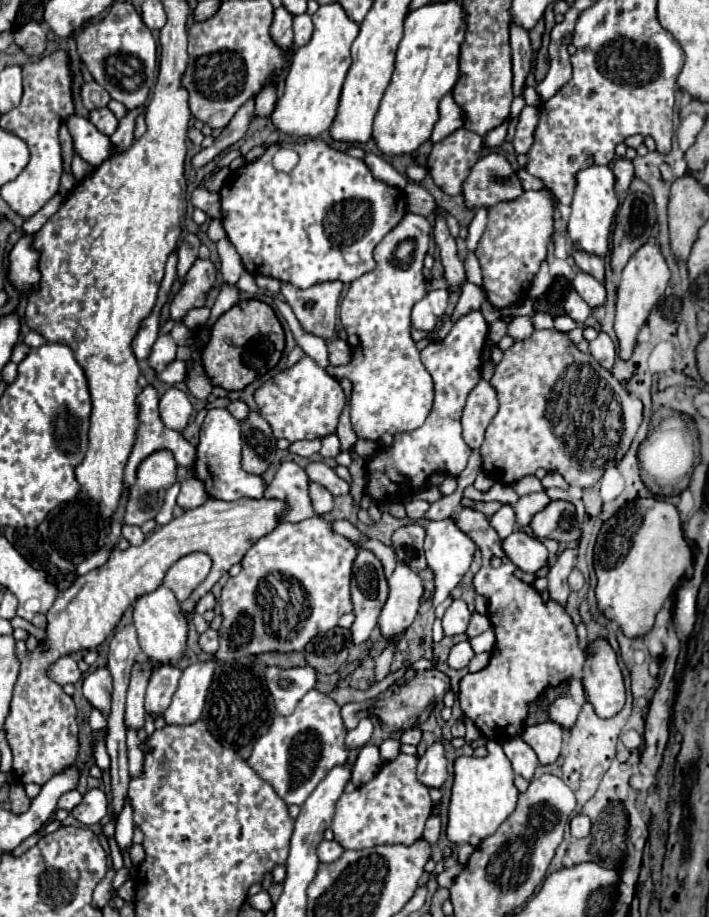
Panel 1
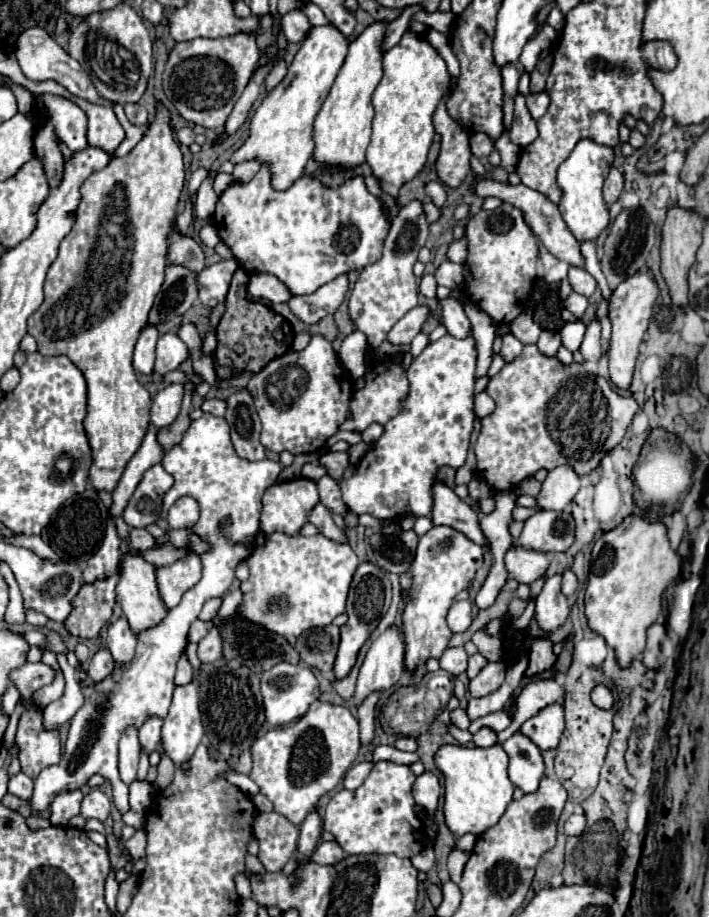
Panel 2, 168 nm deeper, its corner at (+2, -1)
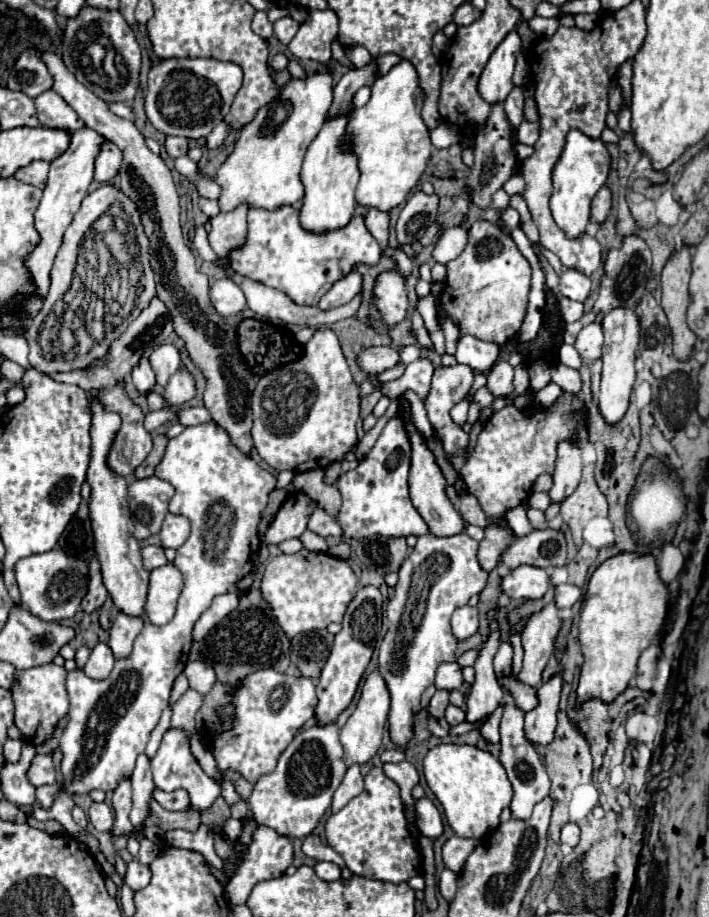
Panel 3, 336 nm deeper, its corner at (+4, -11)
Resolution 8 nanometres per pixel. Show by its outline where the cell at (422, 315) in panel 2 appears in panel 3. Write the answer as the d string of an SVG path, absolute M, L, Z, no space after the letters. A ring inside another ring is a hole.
M392 346L364 348L356 354L356 364L364 374L380 374L398 364L398 350Z

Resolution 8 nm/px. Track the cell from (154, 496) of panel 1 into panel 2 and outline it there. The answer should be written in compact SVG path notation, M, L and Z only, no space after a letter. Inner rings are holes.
M154 464L140 480L136 492L132 494L122 518L132 528L146 528L160 518L162 498L172 486L172 476L162 464Z

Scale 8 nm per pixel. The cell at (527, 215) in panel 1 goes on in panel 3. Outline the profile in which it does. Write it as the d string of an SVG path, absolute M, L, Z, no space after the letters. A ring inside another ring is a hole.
M486 220L474 222L470 240L462 256L446 264L448 276L444 290L438 298L438 322L450 320L458 326L460 336L474 336L498 346L506 344L520 332L526 316L530 292L530 264L516 248L514 240L506 236L498 224Z

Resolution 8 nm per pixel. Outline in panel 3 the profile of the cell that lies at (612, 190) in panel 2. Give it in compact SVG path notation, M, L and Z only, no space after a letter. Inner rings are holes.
M604 186L600 188L600 192L594 196L592 200L592 208L590 208L590 222L602 224L606 220L610 212L610 190Z

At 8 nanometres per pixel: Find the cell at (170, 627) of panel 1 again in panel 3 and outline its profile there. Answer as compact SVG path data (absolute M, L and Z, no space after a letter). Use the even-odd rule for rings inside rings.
M88 396L88 402L90 402L90 412L92 412L92 426L90 426L90 466L86 472L86 482L92 488L90 522L92 522L92 536L94 536L94 552L96 552L100 566L102 566L106 590L110 592L114 604L122 612L130 612L134 616L140 616L140 614L144 614L150 574L142 566L140 544L132 536L134 524L132 524L128 500L126 500L128 478L118 476L106 462L110 446L114 442L116 432L120 430L122 420L120 420L118 412L106 410L98 398Z

